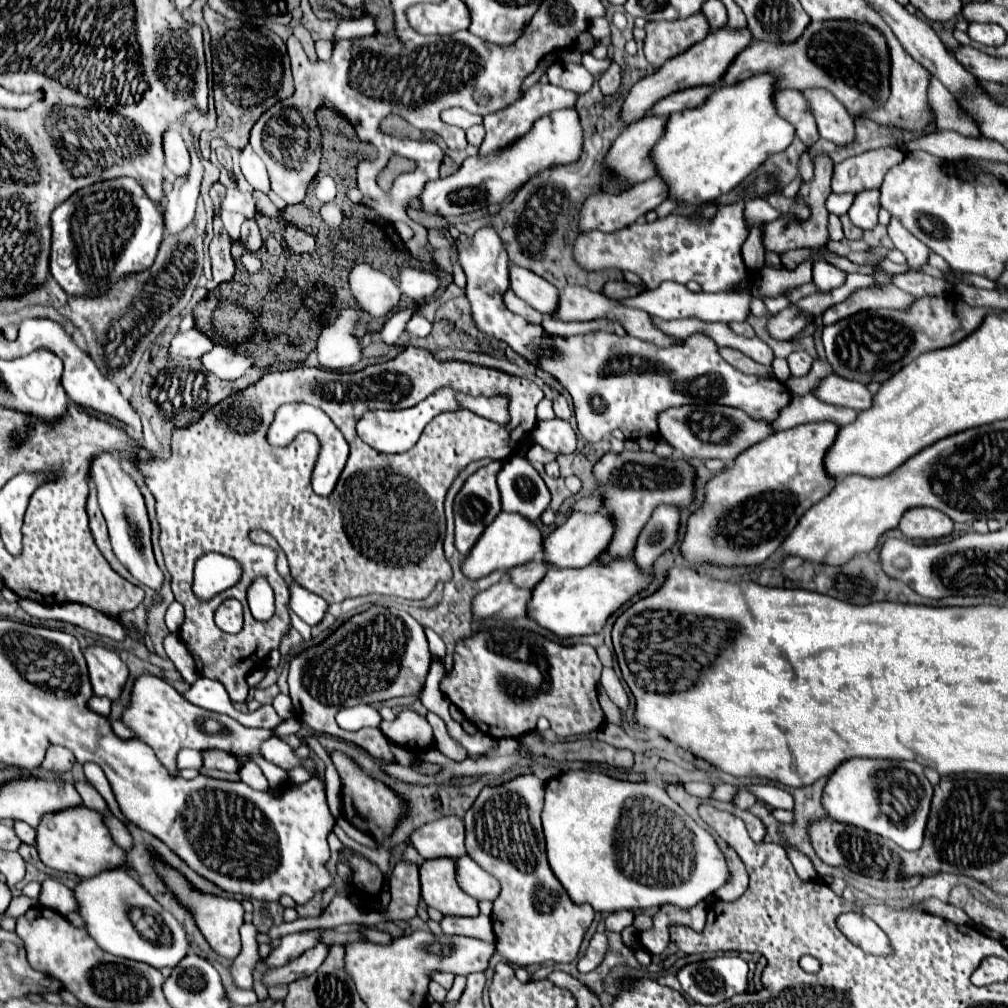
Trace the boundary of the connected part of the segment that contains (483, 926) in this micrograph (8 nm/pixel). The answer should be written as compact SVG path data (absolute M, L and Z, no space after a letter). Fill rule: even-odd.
M446 915L440 921L440 927L444 933L448 935L466 935L466 937L476 937L476 939L484 939L488 943L488 939L496 939L494 931L492 931L492 919L486 915L478 915L478 917L452 917Z

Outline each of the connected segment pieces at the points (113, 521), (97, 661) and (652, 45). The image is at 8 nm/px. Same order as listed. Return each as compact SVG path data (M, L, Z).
M100 455L100 457L94 459L94 463L92 463L92 481L98 487L100 509L102 509L102 515L106 519L108 533L110 533L110 543L112 543L112 549L114 549L116 557L140 583L144 583L152 589L160 589L160 585L164 581L164 575L158 569L154 553L152 553L150 521L148 521L148 515L146 515L146 505L144 505L144 497L142 497L140 489L124 473L122 465L116 463L116 459L112 459L112 455Z
M92 645L86 649L86 663L94 695L108 699L118 697L128 679L128 667L124 661L116 653Z
M702 11L690 15L688 19L648 23L644 39L644 55L648 63L654 69L658 69L664 65L664 61L684 53L686 49L702 41L708 33L710 25Z

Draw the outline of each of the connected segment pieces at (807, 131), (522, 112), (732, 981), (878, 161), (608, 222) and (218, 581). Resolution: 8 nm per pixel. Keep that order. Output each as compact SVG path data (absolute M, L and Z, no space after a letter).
M782 89L774 103L780 115L796 127L796 135L804 141L804 145L812 147L818 141L818 129L804 93L796 89Z
M534 83L524 97L520 97L518 101L514 101L512 105L504 107L504 111L496 111L488 117L484 117L484 129L486 129L486 139L480 147L480 155L488 155L500 147L506 147L508 143L520 139L524 133L528 133L528 129L532 127L532 123L556 109L564 109L564 107L574 107L576 105L578 95L572 95L572 91L564 91L562 87L554 87L550 83Z
M714 957L700 963L690 963L678 971L678 981L684 995L700 1005L716 1005L728 1001L734 995L748 991L748 963L740 957Z
M892 147L866 151L862 155L850 157L834 165L832 191L834 193L860 193L868 189L878 189L886 171L892 165L898 165L904 159L904 153Z
M652 177L648 181L642 181L638 185L634 185L632 189L628 189L622 195L596 195L596 199L592 199L592 203L588 203L588 207L584 207L584 215L580 215L580 227L582 231L592 231L592 229L600 229L600 231L614 231L620 227L626 227L632 221L638 221L640 217L644 217L648 211L656 209L662 201L666 201L666 191L668 187L664 185L662 177Z
M208 553L198 559L194 569L194 593L200 599L212 599L216 593L232 587L240 579L240 565L228 557Z

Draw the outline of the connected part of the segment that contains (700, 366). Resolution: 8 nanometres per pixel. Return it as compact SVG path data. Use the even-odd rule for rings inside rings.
M482 227L476 231L472 243L458 251L460 265L466 273L468 285L466 285L466 297L472 305L472 317L478 325L480 331L508 343L518 355L534 363L536 367L552 373L572 395L574 401L574 415L578 421L578 431L586 441L600 441L608 437L614 429L620 429L626 439L640 439L640 437L658 437L658 427L656 427L656 413L668 409L668 407L680 407L680 405L700 405L700 403L718 403L718 405L728 405L742 409L748 413L752 419L762 419L762 421L776 421L780 411L790 403L788 399L788 387L782 385L778 379L766 379L766 377L750 377L732 365L728 365L720 355L718 347L712 339L706 335L692 335L688 337L680 347L656 347L654 343L640 341L636 337L618 337L614 333L587 333L570 337L546 337L540 325L530 325L526 323L520 315L514 315L512 311L506 309L504 305L504 293L510 287L508 279L508 255L504 251L504 245L500 243L498 233L492 227ZM592 395L600 395L604 405L596 411L590 405Z

